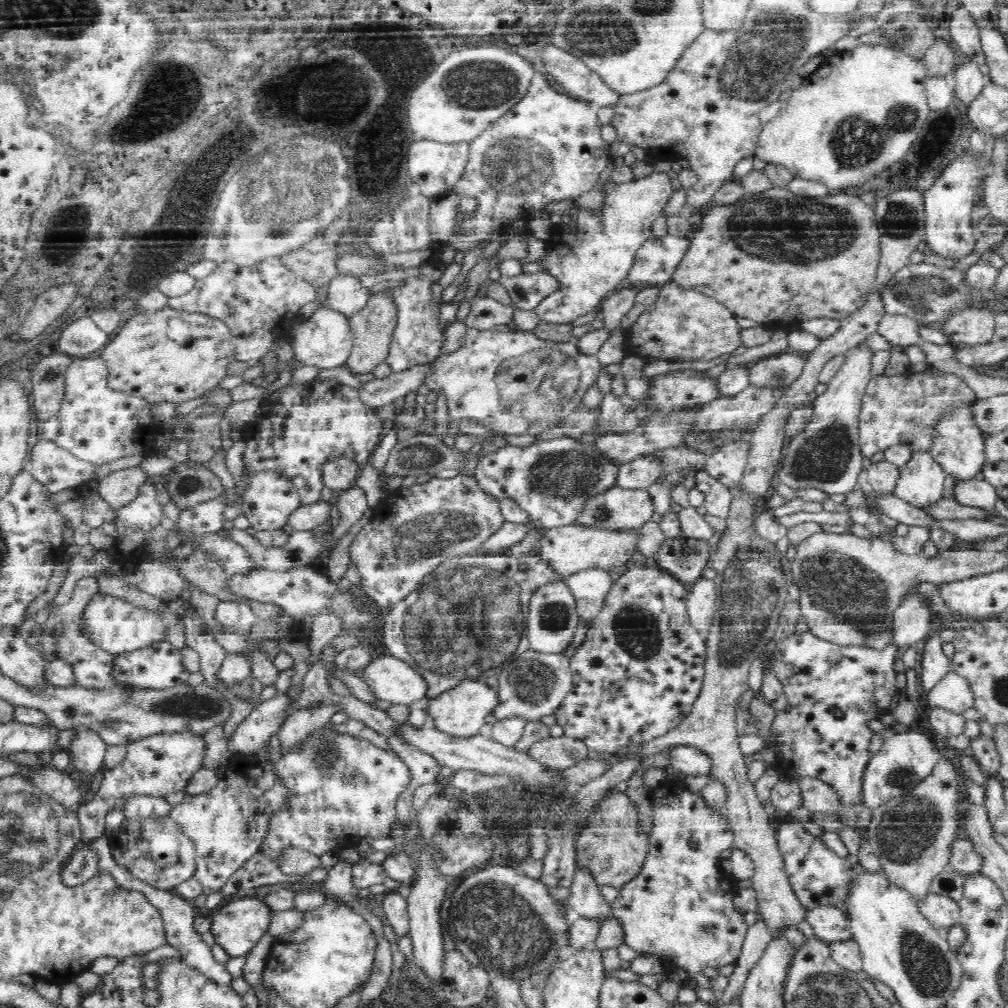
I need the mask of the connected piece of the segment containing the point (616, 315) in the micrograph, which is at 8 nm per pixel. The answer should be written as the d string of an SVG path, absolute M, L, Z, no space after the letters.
M626 287L620 288L614 293L610 293L599 306L602 320L606 327L616 330L616 326L621 326L622 318L636 306L637 291Z

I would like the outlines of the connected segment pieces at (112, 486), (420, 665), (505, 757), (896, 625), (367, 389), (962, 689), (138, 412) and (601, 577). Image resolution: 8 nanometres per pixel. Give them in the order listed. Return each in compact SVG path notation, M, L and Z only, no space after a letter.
M139 467L113 472L99 480L100 496L111 509L125 509L141 494L147 477Z
M489 555L469 562L448 560L430 574L420 590L386 612L384 646L390 656L404 662L423 677L426 694L421 705L426 712L425 705L429 706L434 699L460 686L464 680L485 682L490 674L500 674L501 670L531 649L530 640L523 634L530 615L531 597L538 588L555 581L561 581L561 578L538 557L528 555L519 559Z
M408 721L395 724L393 736L386 739L398 739L400 743L408 745L426 755L437 760L442 766L448 766L457 771L478 771L484 775L510 775L521 776L526 784L535 785L554 785L560 783L556 775L550 775L546 769L542 768L536 761L530 759L526 753L516 751L514 748L508 748L494 739L484 738L484 736L475 736L472 738L455 738L436 729L432 724L422 728L410 726Z
M921 595L908 596L908 602L892 614L889 645L900 649L924 642L932 632L931 617Z
M422 365L414 367L413 369L407 370L401 373L392 373L390 378L385 379L374 379L369 383L363 384L362 390L358 390L358 396L361 402L369 409L379 405L394 404L398 398L406 397L408 392L416 391L422 384L422 380L425 378L425 372L428 369L428 365Z
M950 671L927 695L925 708L946 710L955 716L974 708L974 697L966 679Z
M101 358L73 360L66 371L66 398L62 409L38 421L38 440L54 443L96 469L136 454L140 454L142 460L148 456L162 456L155 437L164 434L166 427L156 423L151 406L144 400L110 390L107 387L108 374L106 363Z
M587 568L564 580L576 600L580 618L590 621L597 616L615 582L603 568Z

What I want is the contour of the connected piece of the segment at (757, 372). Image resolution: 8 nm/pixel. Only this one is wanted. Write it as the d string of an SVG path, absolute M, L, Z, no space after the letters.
M790 353L766 357L749 369L751 385L778 388L789 386L804 372L806 363L804 358Z

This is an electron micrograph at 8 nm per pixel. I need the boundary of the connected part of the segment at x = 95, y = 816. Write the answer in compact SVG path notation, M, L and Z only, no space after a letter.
M178 734L178 736L156 736L146 740L133 742L127 746L127 757L122 764L104 772L101 785L91 800L83 802L75 810L76 819L80 823L82 836L72 853L64 859L60 866L60 872L69 865L73 856L82 850L88 843L109 833L105 818L112 809L120 809L120 801L134 794L151 797L164 797L171 792L185 790L186 784L192 775L201 768L205 755L204 740L190 734Z

